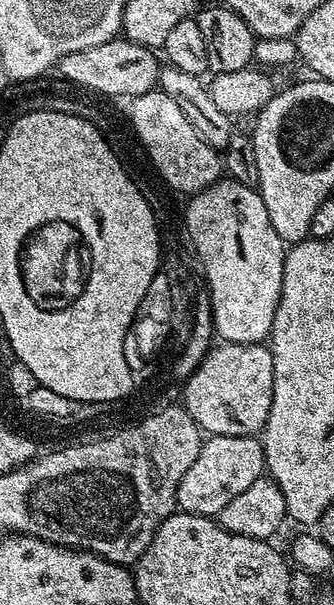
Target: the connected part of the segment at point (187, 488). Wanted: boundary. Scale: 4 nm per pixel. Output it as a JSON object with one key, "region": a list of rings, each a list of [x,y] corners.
{"region":[[[212,435],[204,438],[201,449],[197,453],[197,461],[189,465],[185,477],[181,477],[179,488],[175,494],[175,501],[180,512],[187,515],[205,515],[218,517],[221,509],[233,501],[253,485],[253,481],[264,478],[265,453],[262,442],[256,436],[225,437]]]}

